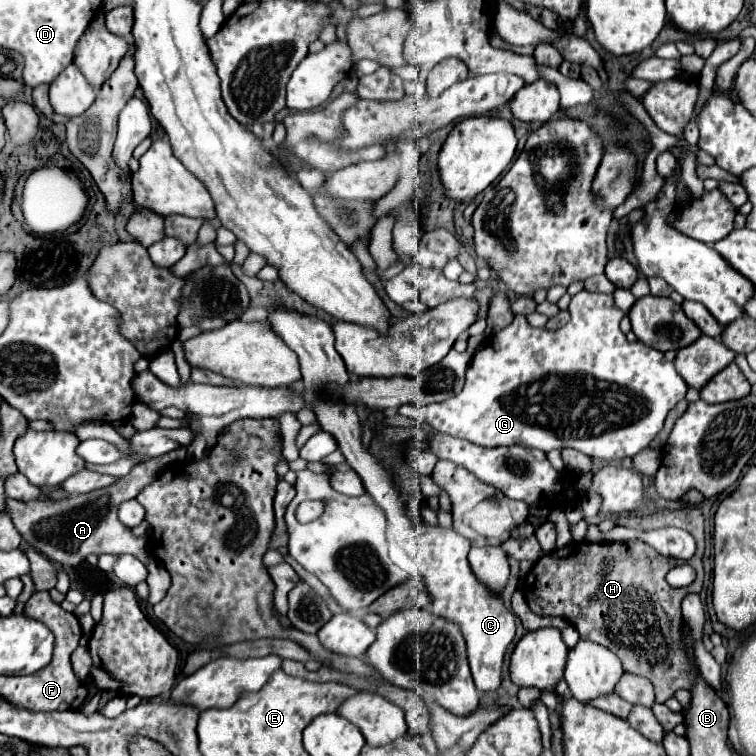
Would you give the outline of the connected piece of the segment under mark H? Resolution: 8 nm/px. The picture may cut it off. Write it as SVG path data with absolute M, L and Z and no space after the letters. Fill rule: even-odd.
M683 507L683 509L661 509L649 515L623 515L615 519L617 525L637 531L649 531L649 529L661 529L661 527L679 527L689 531L697 541L697 551L691 559L679 561L673 557L659 555L651 545L645 541L633 539L633 541L613 541L613 543L589 543L589 541L571 541L563 549L553 549L545 553L541 559L535 561L533 569L523 581L523 595L527 605L537 615L559 615L567 619L583 639L595 641L599 645L605 645L607 649L615 651L615 655L621 659L623 669L641 677L647 677L655 687L655 701L665 703L669 697L675 695L677 689L691 689L691 663L679 649L679 621L681 621L681 599L691 591L699 593L703 587L703 515L699 507ZM687 563L695 569L697 579L689 587L671 587L665 579L669 569L675 565Z

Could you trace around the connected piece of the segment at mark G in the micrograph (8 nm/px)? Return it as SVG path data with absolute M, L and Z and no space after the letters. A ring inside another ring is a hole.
M581 291L577 295L573 295L571 303L569 303L569 313L571 319L555 329L533 329L527 319L523 315L515 315L515 319L511 321L511 325L507 325L503 331L499 331L499 335L495 335L495 339L491 339L491 343L487 343L473 359L471 365L467 369L465 375L465 385L461 389L459 395L443 401L443 403L431 403L427 407L423 407L423 413L427 415L427 423L431 423L431 427L435 427L439 433L447 433L453 437L461 437L467 439L471 443L479 443L483 447L497 447L497 445L523 445L523 447L535 447L539 451L553 451L553 449L577 449L589 457L599 457L599 459L631 459L633 455L637 455L641 449L645 449L649 445L649 441L661 431L665 415L669 413L669 409L673 409L681 399L685 399L687 393L687 383L681 379L681 375L675 371L673 363L665 361L661 351L655 351L639 341L629 343L627 337L623 335L623 331L619 329L619 321L623 319L623 311L619 311L613 303L613 295L601 295L601 293L589 293L589 291Z

